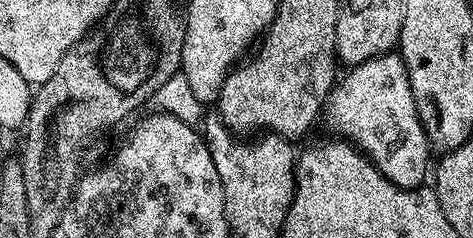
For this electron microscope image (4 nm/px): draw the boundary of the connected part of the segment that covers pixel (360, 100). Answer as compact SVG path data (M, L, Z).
M387 53L377 55L363 63L353 64L346 76L339 78L335 82L334 88L330 90L330 95L326 99L324 115L329 119L351 119L350 131L345 136L349 142L353 143L367 159L373 155L380 157L386 155L386 151L396 149L398 145L430 145L430 140L426 138L426 130L422 127L422 122L418 116L418 110L412 97L412 89L408 81L406 63L401 55L397 53Z

